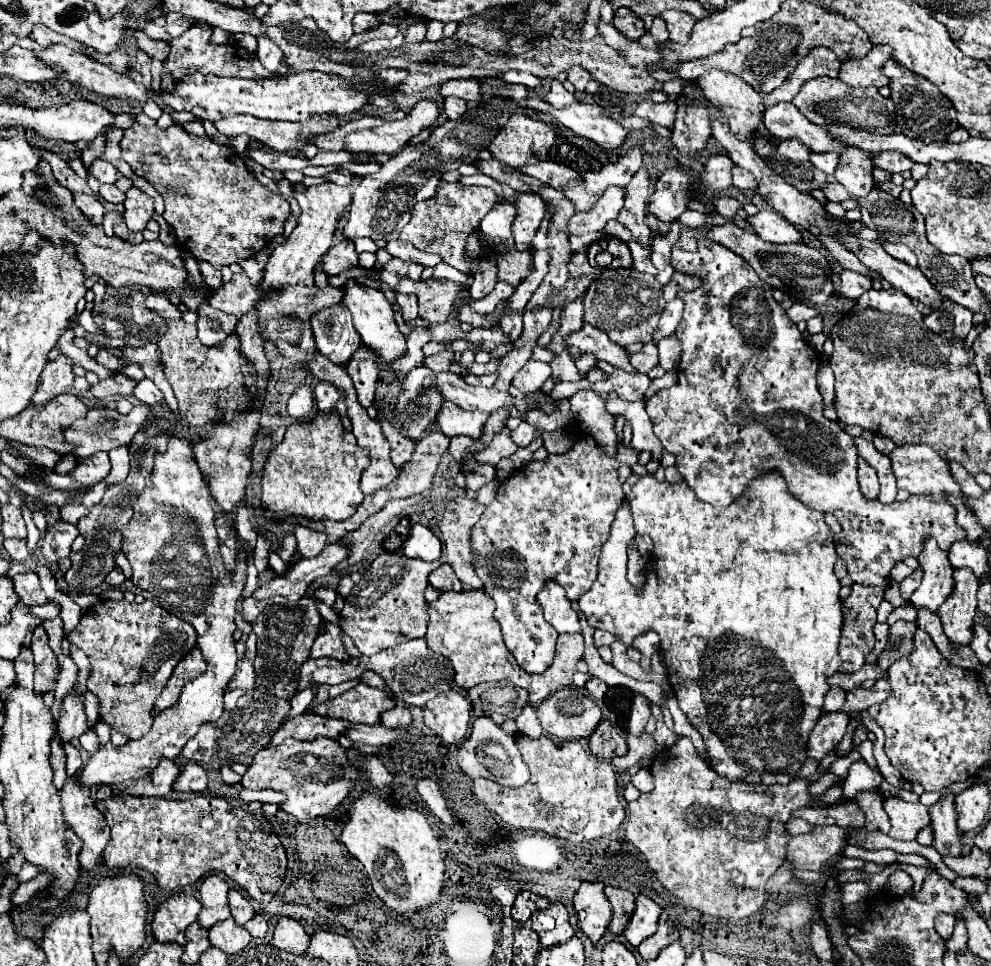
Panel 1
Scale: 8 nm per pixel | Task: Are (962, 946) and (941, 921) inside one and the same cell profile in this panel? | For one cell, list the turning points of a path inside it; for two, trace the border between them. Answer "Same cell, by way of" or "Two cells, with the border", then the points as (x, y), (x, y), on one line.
Two cells, with the border (945, 941), (950, 940), (950, 938), (952, 937), (956, 925), (956, 916)

